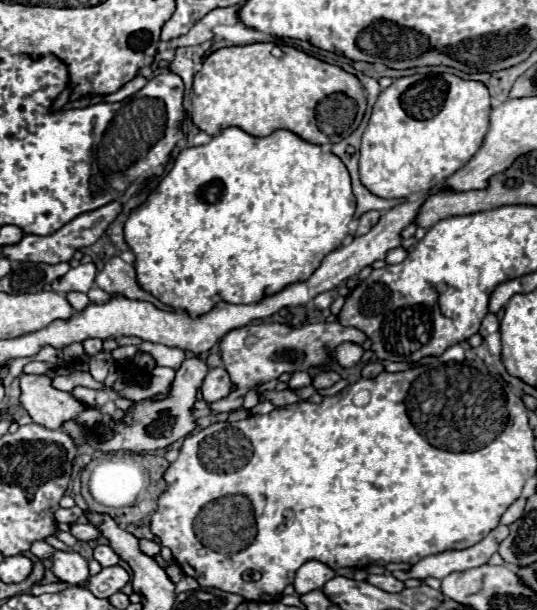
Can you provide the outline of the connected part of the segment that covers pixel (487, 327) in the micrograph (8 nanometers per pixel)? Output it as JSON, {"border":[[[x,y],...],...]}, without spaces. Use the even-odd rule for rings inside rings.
{"border":[[[486,314],[484,316],[484,320],[482,320],[482,326],[480,326],[480,330],[478,330],[478,334],[482,336],[482,338],[486,338],[488,334],[492,334],[492,332],[498,332],[498,318],[494,316],[494,314]]]}

